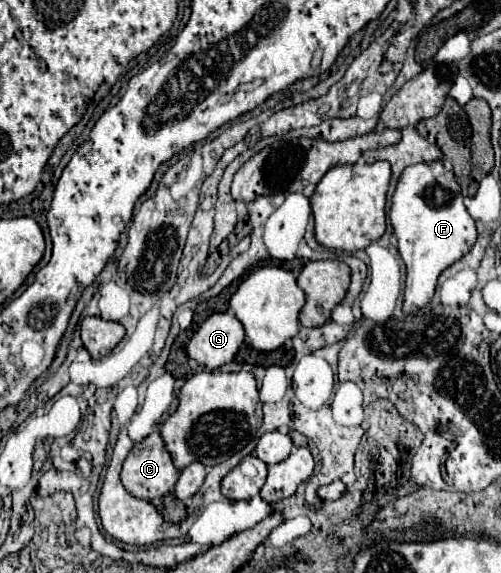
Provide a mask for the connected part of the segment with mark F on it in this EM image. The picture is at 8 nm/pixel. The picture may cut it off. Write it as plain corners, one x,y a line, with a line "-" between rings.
441,161
417,163
403,171
393,195
389,221
399,241
399,255
407,269
403,313
409,315
431,303
439,275
471,251
477,239
477,227
463,205
463,195
455,175
447,171

